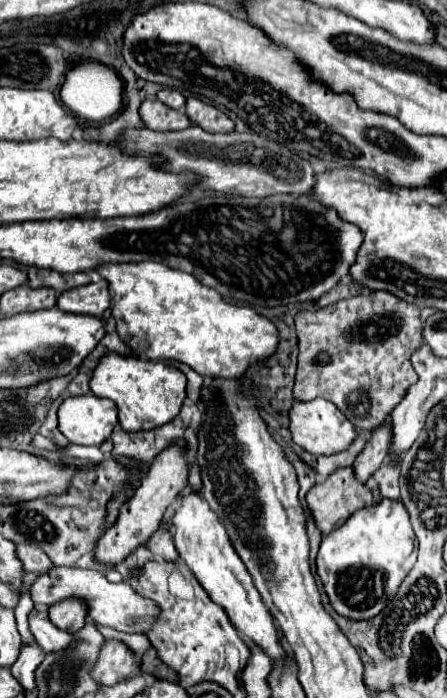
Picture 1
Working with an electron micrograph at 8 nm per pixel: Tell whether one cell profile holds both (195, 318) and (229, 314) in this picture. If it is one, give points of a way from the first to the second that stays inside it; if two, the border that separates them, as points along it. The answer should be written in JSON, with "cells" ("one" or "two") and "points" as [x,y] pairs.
{"cells":"one","points":[[213,311]]}

